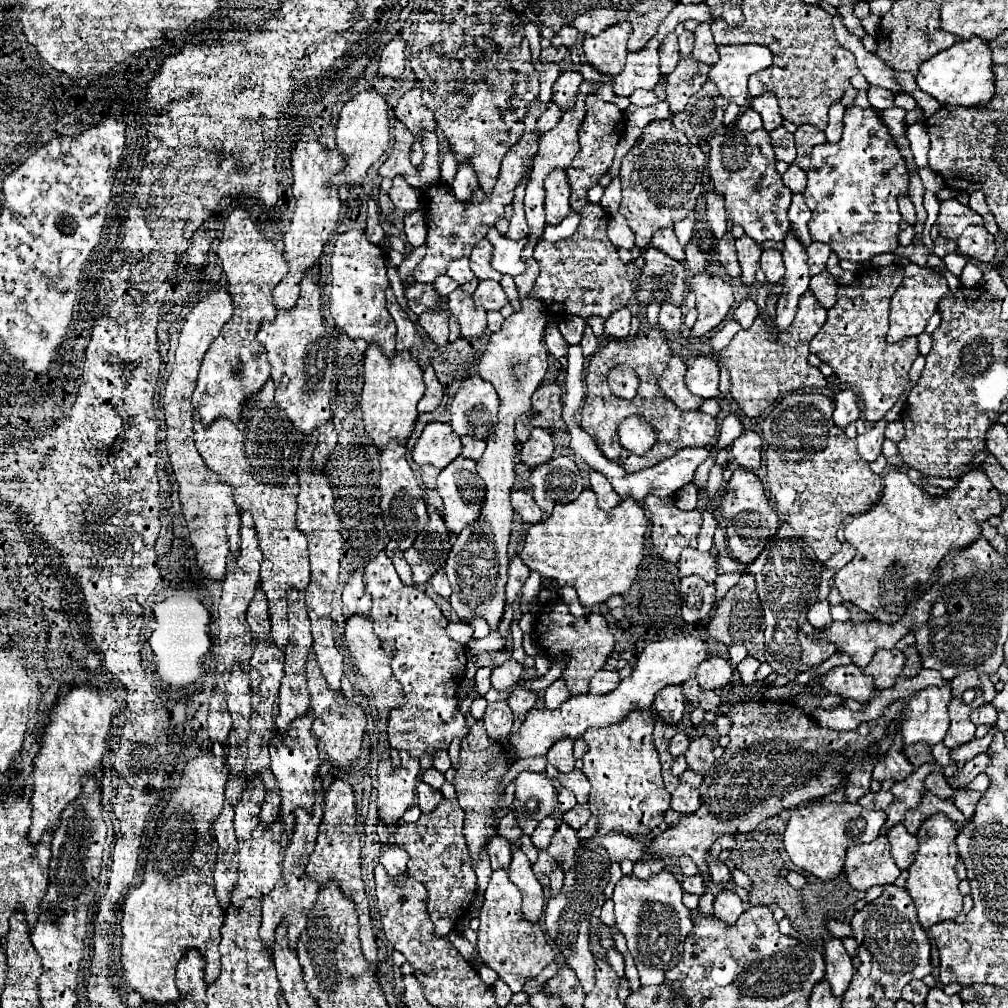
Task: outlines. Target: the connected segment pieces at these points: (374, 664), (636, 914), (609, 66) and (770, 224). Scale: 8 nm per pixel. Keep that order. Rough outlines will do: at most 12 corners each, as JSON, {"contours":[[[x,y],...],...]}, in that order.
{"contours":[[[368,616],[346,620],[346,646],[382,716],[402,686]],[[668,870],[622,876],[616,926],[642,986],[662,984],[694,926]],[[614,24],[598,36],[586,36],[588,64],[608,78],[626,62],[632,26]],[[770,134],[710,140],[728,218],[762,244],[784,240],[792,192]]]}

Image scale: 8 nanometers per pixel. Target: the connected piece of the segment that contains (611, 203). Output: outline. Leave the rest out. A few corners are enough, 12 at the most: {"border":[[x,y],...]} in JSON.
{"border":[[614,178],[600,200],[608,214],[620,206],[620,180]]}

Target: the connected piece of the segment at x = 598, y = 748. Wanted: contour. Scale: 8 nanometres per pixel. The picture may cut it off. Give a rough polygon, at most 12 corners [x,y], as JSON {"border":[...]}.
{"border":[[650,708],[582,734],[598,834],[648,836],[670,794]]}

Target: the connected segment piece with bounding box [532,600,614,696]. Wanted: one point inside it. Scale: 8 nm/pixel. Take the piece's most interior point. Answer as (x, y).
(587, 641)

